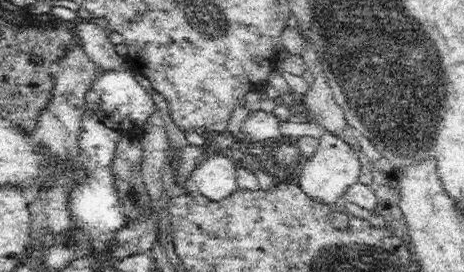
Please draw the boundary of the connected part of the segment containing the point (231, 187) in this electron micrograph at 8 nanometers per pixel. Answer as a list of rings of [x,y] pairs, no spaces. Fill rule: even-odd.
[[[223,153],[205,157],[191,173],[191,186],[202,195],[214,201],[220,201],[239,189],[236,179],[236,162]]]

